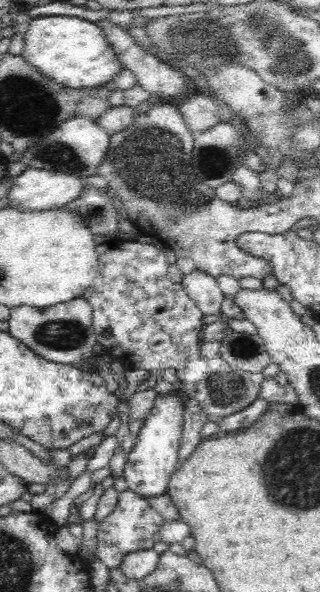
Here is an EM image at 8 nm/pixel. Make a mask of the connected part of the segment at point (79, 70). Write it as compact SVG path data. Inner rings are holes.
M42 16L31 19L24 36L25 46L21 56L40 73L67 89L104 86L124 68L104 28L79 17Z

